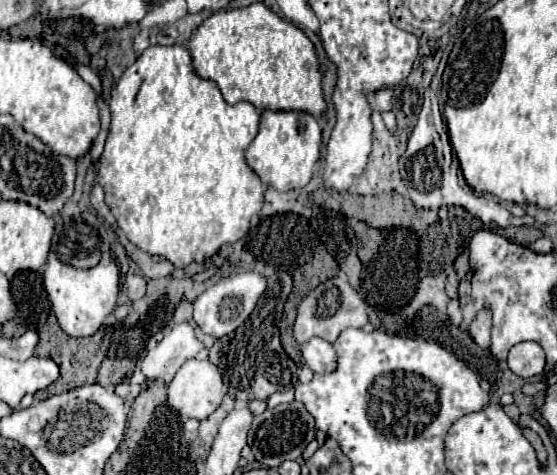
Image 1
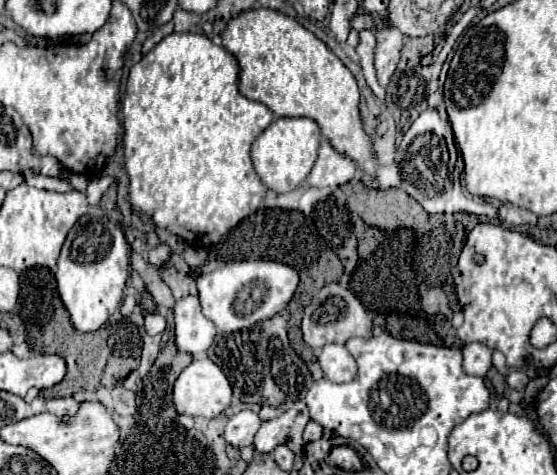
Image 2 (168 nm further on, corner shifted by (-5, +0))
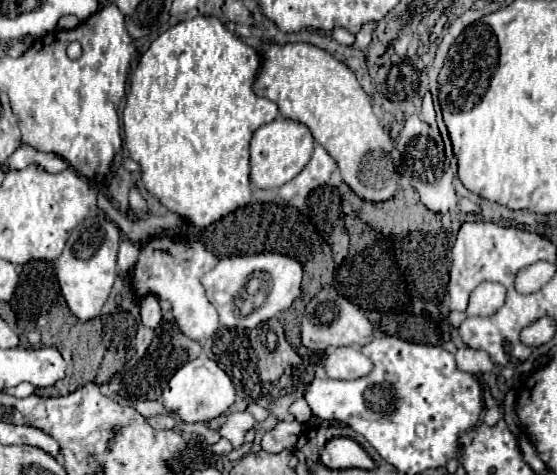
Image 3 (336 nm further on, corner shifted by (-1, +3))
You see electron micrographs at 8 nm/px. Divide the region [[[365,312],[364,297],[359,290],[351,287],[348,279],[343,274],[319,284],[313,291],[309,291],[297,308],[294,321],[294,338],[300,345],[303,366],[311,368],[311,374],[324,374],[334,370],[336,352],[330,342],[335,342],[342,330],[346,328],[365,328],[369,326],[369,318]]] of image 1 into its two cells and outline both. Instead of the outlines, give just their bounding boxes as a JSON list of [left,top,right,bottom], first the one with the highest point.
[[294,273,369,345],[300,336,336,374]]

